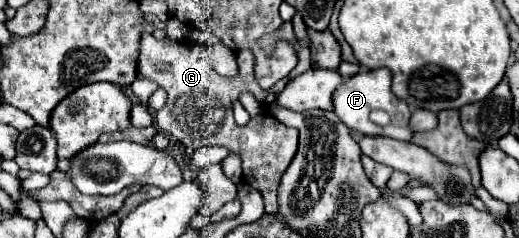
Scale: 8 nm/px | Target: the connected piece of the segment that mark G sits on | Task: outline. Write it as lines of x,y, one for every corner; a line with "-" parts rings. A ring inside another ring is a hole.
143,34
141,54
139,54
139,74
155,80
169,94
165,106
157,110
157,116
155,116
159,130
175,136
181,144
189,148
203,148
209,144
217,144
217,146
229,148
229,152
239,152
243,158
243,180
261,192
265,200
265,212
269,214
275,214
279,210
277,188
285,168
291,164
291,160
297,154
299,132
295,128
281,124
277,118
269,114
251,118
247,126
237,126
233,120
233,102
239,100
241,92
251,92
259,104
271,104
275,100
275,94
279,94
291,78
311,68
310,49
298,45
297,40
293,36
290,37
289,44
293,48
296,44
297,65
285,80
271,86
269,90
263,90
259,83
255,82
253,54
249,50
237,52
239,72
235,78
219,76
209,60
209,48
201,44
167,42
167,40
157,40
151,34
-
165,62
169,64
169,72
157,72
155,64
165,64

